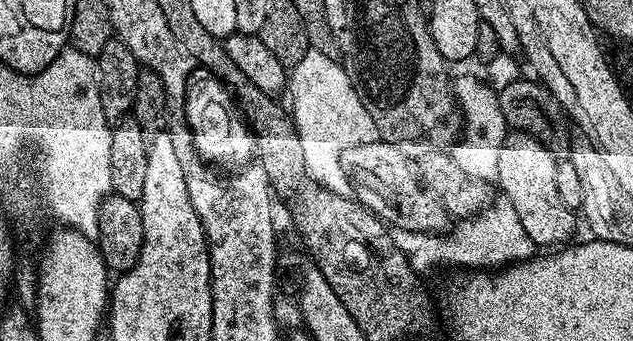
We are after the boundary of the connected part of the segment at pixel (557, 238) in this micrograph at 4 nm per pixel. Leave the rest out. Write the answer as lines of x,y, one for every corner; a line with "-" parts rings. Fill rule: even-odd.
525,132
507,133
500,148
497,189
502,189
499,190
501,197
507,198
512,208
516,208
524,232
528,232
528,237
538,248
558,248
569,243
579,222
575,211
560,200
560,188
556,188
558,164
559,159
540,139

